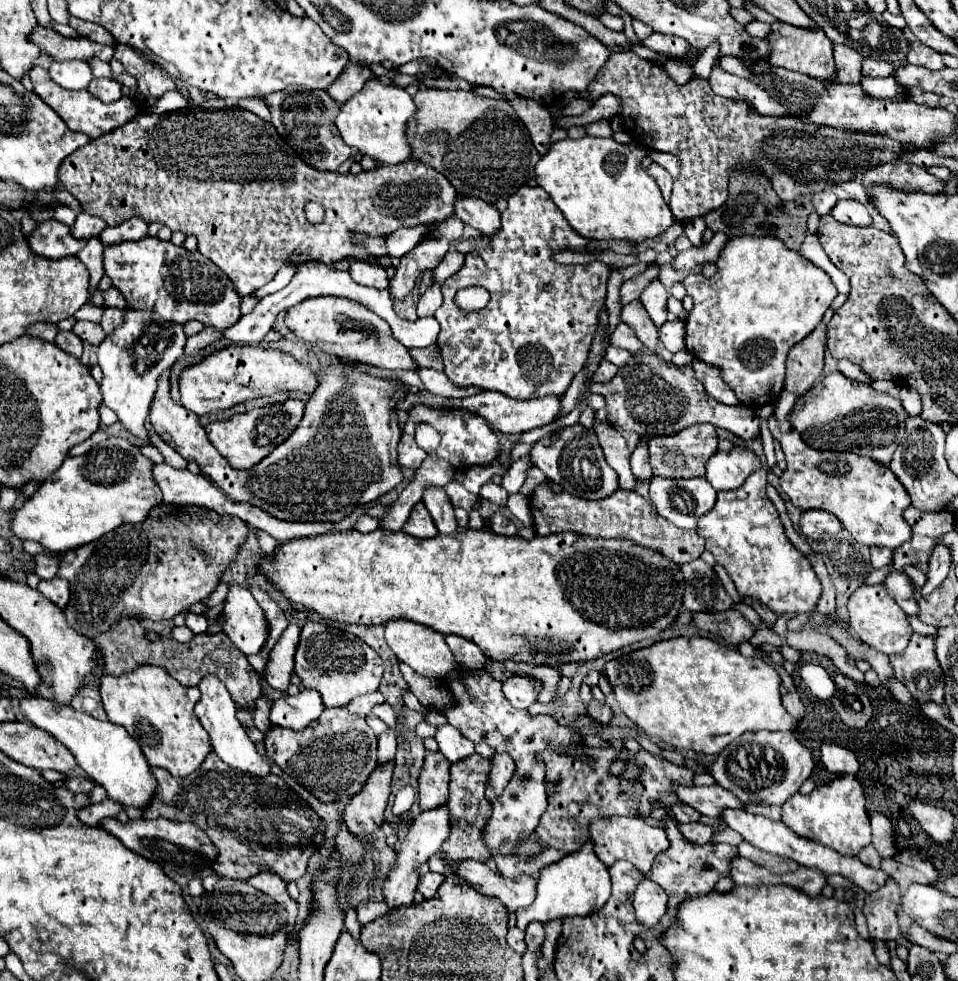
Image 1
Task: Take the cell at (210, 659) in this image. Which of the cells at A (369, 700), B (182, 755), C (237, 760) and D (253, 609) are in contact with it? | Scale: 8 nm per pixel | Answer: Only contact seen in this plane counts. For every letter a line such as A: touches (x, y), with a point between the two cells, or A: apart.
A: apart
B: touches (155, 665)
C: touches (223, 683)
D: touches (232, 643)

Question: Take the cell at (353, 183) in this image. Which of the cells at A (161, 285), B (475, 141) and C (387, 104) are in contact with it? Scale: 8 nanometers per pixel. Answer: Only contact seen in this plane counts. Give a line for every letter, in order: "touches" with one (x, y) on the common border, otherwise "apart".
A: touches (221, 271)
B: touches (439, 173)
C: touches (396, 164)

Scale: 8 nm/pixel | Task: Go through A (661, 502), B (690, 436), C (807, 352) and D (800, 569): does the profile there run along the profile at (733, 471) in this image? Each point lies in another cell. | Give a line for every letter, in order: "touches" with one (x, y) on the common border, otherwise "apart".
A: touches (710, 484)
B: touches (707, 462)
C: apart
D: touches (740, 485)

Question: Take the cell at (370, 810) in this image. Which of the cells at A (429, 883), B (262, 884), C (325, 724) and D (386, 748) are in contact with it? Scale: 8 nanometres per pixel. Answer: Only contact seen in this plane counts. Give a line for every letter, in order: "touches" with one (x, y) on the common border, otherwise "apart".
A: apart
B: apart
C: touches (363, 787)
D: touches (385, 762)

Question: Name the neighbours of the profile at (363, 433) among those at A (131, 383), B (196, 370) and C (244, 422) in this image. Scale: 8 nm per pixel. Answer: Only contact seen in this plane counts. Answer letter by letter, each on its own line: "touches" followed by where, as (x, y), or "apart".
A: touches (154, 394)
B: touches (189, 409)
C: touches (258, 461)

